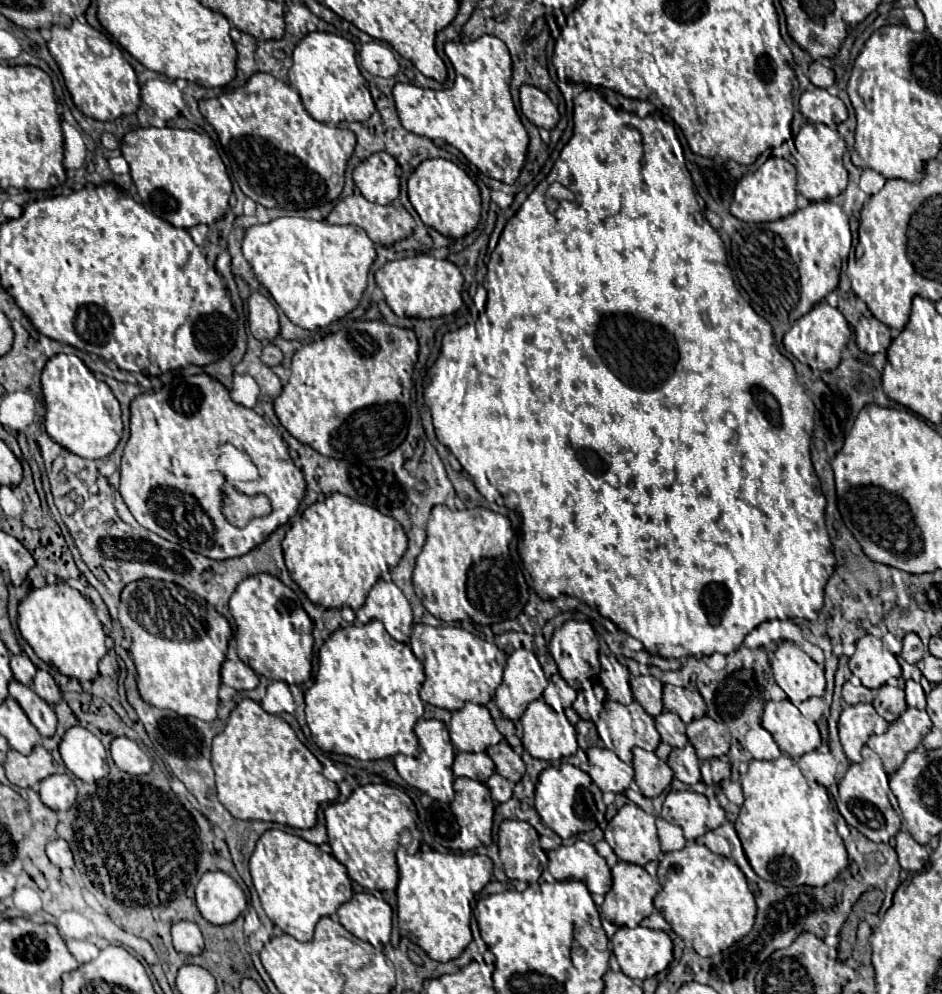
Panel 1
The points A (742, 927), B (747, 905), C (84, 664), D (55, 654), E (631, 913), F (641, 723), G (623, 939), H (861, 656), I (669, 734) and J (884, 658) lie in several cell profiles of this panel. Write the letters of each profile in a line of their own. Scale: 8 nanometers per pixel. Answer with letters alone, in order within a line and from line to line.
A B
C D
E
F
G
H J
I

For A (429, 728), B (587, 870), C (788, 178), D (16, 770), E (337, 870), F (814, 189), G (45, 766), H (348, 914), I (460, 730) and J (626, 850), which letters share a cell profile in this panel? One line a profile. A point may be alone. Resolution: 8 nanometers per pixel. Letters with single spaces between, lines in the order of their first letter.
A
B
C
D G
E
F
H
I
J

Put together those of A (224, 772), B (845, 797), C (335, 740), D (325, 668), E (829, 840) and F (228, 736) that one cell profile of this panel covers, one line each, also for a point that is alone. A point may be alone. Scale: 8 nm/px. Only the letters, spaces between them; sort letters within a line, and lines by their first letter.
A F
B
C D
E

